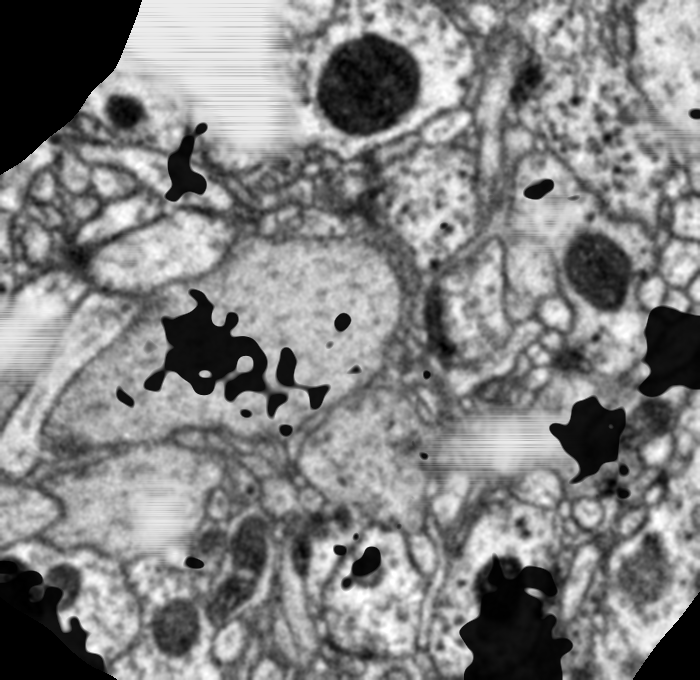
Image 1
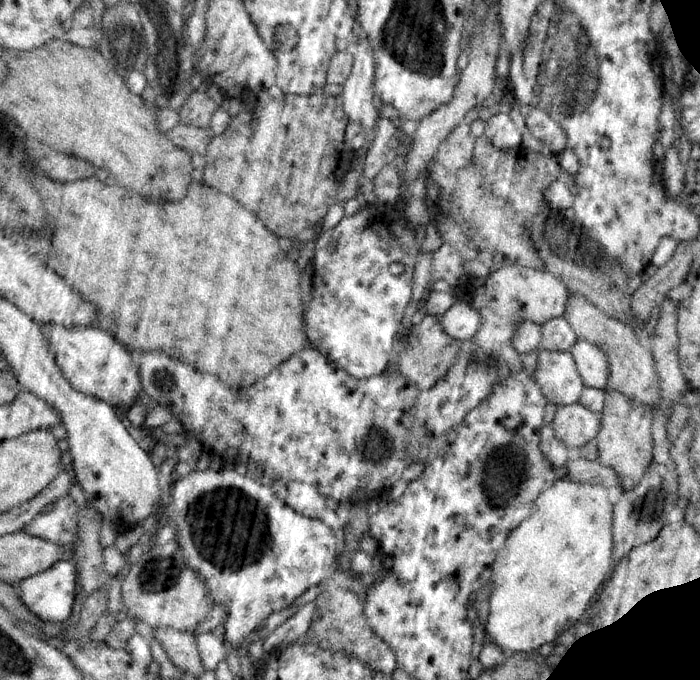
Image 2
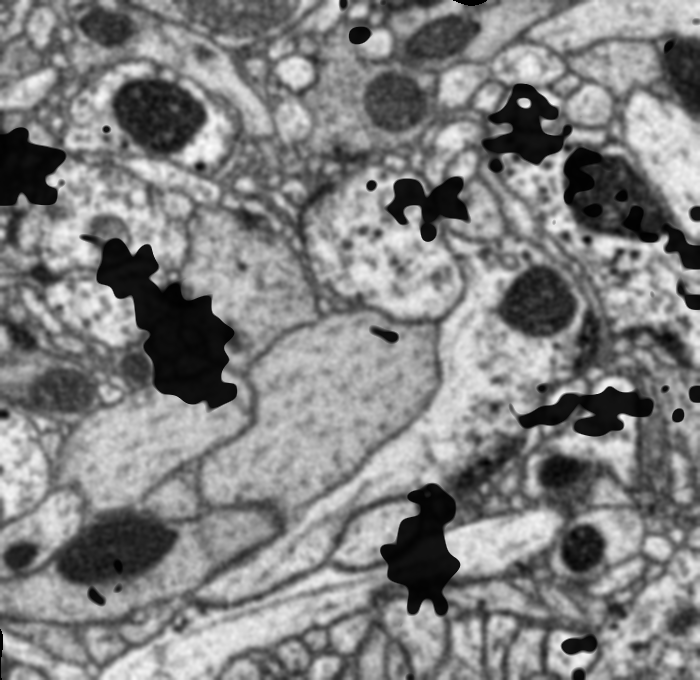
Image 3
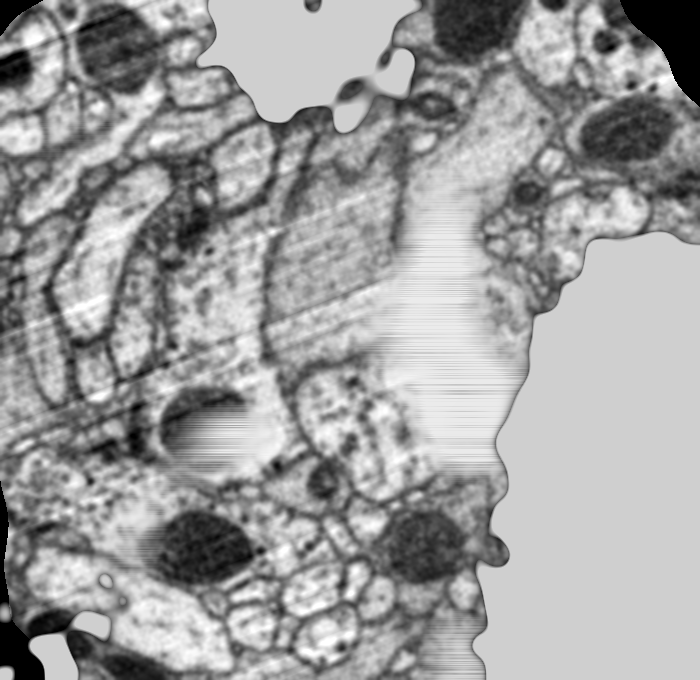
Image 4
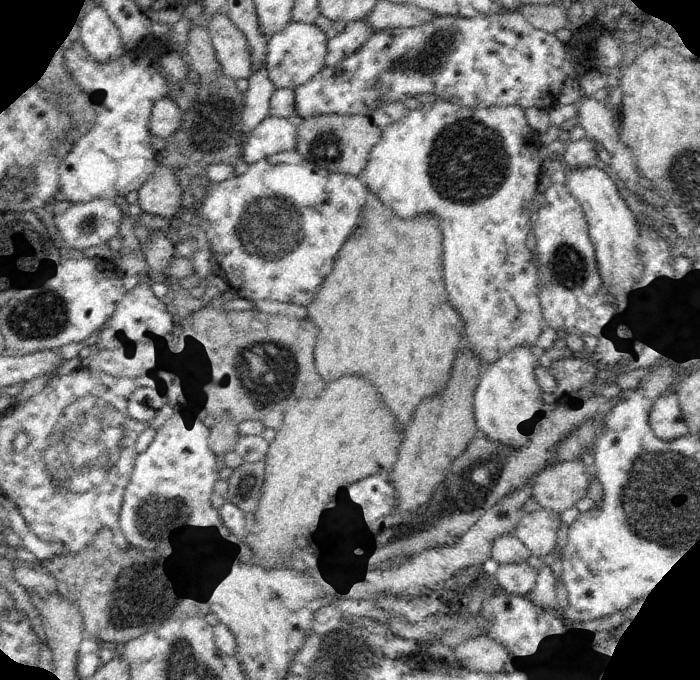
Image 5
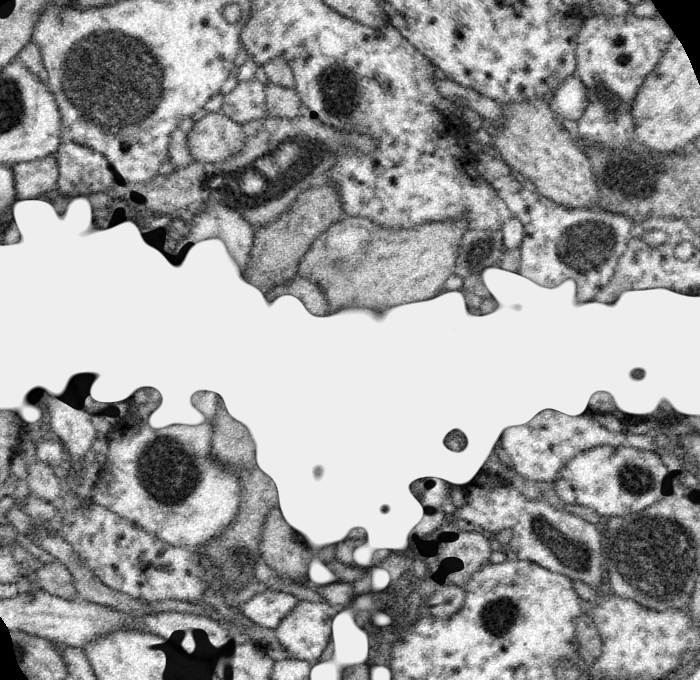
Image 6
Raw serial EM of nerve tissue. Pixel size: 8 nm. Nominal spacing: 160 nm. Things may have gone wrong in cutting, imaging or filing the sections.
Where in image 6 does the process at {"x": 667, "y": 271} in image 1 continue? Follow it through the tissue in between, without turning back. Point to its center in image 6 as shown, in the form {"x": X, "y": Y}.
{"x": 307, "y": 631}

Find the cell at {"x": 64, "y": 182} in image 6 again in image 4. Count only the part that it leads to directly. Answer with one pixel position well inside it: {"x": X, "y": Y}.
{"x": 97, "y": 110}

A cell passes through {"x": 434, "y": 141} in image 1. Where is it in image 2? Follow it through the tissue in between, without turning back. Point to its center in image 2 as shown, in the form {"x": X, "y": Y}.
{"x": 302, "y": 497}

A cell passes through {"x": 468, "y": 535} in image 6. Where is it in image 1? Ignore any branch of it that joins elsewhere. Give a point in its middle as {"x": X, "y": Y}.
{"x": 542, "y": 488}

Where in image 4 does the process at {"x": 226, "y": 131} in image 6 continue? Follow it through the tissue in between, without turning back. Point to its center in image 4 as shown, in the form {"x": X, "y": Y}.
{"x": 208, "y": 84}

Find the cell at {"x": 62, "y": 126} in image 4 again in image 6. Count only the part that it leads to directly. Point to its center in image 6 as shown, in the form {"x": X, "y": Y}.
{"x": 35, "y": 179}

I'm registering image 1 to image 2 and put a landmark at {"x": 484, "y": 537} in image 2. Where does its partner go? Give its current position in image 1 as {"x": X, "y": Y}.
{"x": 626, "y": 101}

